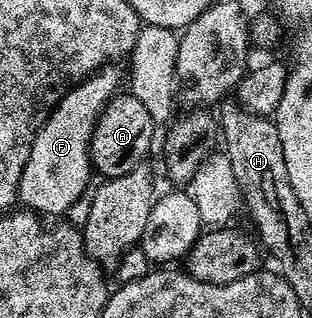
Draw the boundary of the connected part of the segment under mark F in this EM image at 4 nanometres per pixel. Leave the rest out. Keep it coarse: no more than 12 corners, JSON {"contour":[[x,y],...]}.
{"contour":[[109,65],[73,86],[36,134],[18,199],[60,215],[89,190]]}

